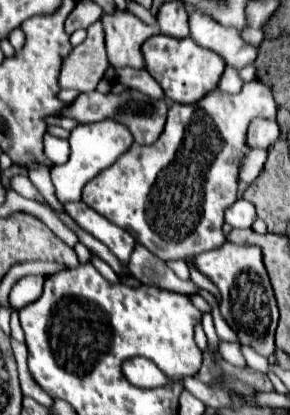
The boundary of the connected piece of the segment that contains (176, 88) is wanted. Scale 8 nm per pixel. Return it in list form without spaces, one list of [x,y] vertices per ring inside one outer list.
[[[158,34],[148,38],[142,44],[142,54],[144,54],[146,70],[150,72],[150,76],[164,88],[166,98],[178,104],[194,104],[200,98],[204,98],[208,92],[212,92],[218,86],[226,66],[218,54],[210,50],[202,50],[200,46],[192,42],[192,38],[178,40],[178,38]]]

